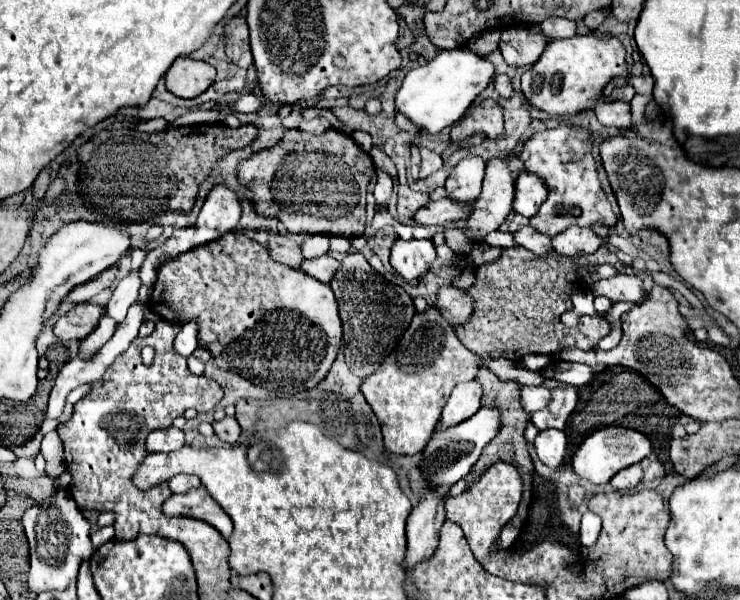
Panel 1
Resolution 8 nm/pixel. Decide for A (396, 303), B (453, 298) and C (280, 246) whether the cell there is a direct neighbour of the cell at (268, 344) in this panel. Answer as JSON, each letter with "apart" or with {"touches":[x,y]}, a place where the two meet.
{"A":{"touches":[338,311]},"B":"apart","C":{"touches":[278,261]}}

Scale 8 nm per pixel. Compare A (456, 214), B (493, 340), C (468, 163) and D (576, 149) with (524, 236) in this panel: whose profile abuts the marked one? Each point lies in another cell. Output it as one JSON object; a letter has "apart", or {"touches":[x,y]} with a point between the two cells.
{"A":"apart","B":{"touches":[533,251]},"C":"apart","D":{"touches":[539,231]}}

